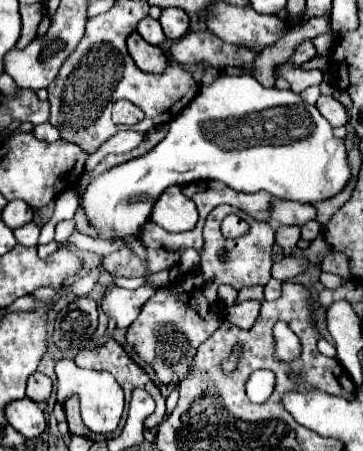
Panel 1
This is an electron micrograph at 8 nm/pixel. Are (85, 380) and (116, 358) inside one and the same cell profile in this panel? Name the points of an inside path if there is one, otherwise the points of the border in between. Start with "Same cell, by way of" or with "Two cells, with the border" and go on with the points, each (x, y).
Two cells, with the border (71, 355), (77, 367), (88, 370), (108, 371), (115, 377), (121, 389), (123, 389), (124, 411), (119, 425), (112, 435)

